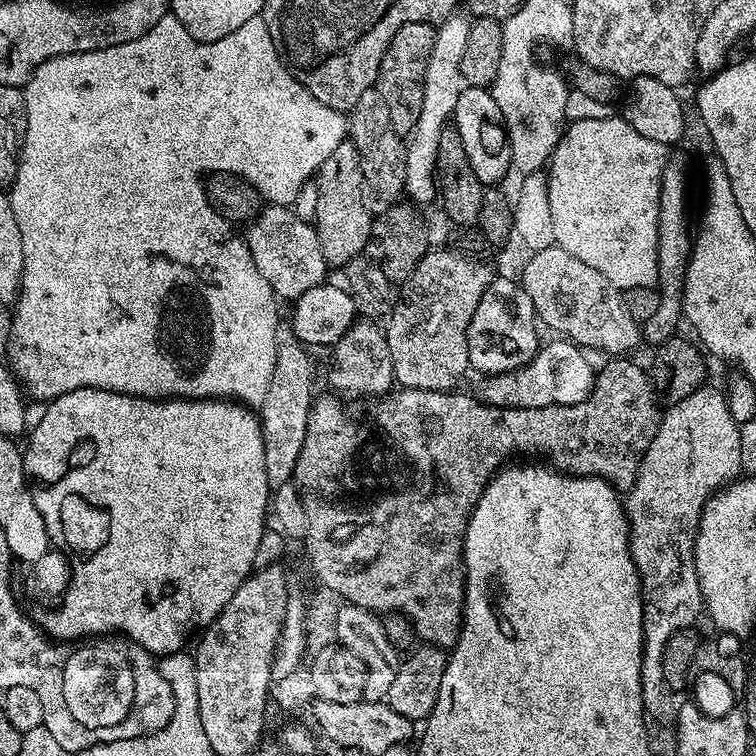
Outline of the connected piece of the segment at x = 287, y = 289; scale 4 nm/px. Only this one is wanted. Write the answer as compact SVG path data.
M282 204L261 207L258 215L247 225L246 243L250 254L254 258L254 266L258 266L258 274L266 278L266 282L272 287L281 301L295 302L306 290L325 283L330 265L324 261L322 246L316 237L316 229L311 223L298 218L291 207Z

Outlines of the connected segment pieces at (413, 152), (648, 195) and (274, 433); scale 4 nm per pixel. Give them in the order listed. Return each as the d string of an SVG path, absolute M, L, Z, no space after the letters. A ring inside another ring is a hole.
M453 14L436 28L434 48L426 63L424 93L421 114L417 124L410 128L404 149L404 193L413 205L428 204L438 196L436 179L436 159L438 158L438 138L455 114L458 96L465 87L462 74L462 53L466 51L466 38L472 25L467 15Z
M619 115L571 121L565 127L552 159L546 168L550 222L554 222L555 247L574 254L602 278L621 290L634 286L653 287L660 279L662 253L658 246L660 217L660 183L669 149L634 130Z
M288 322L281 323L276 330L276 361L274 362L274 378L270 378L270 391L266 394L266 402L260 407L264 409L264 416L260 419L262 442L264 443L264 457L268 471L269 485L279 486L284 484L284 476L288 472L295 475L292 470L292 460L296 458L296 448L300 447L300 440L306 442L306 422L310 418L310 410L314 399L312 392L312 360L308 357L309 349L295 336L293 325Z

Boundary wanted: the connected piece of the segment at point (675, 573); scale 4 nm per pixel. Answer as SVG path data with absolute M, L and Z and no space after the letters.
M705 386L694 390L694 394L690 394L686 398L675 401L671 405L672 409L665 411L660 417L660 429L654 434L654 438L650 442L650 446L646 450L646 454L642 458L642 466L636 475L634 486L626 494L626 515L628 517L628 545L630 546L630 554L634 566L640 575L640 597L644 600L644 653L642 654L642 702L644 703L644 711L649 717L652 716L656 720L660 720L668 711L671 713L673 697L670 695L670 689L666 682L666 674L662 674L662 654L666 650L666 642L670 642L670 638L678 630L683 628L692 628L695 620L702 616L702 601L700 599L700 587L698 586L698 574L696 573L696 563L694 562L694 546L696 545L696 535L698 534L698 526L700 519L704 513L704 508L715 493L719 492L725 484L737 479L741 475L739 462L739 440L740 425L731 416L731 410L728 407L728 401L725 393L722 391L715 392L711 386Z

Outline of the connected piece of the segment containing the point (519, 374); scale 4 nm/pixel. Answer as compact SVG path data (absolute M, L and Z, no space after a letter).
M552 338L537 351L536 357L523 368L517 368L507 378L488 378L484 384L483 399L493 406L514 408L545 408L555 404L577 404L592 394L596 372L587 360L585 349L571 340Z

